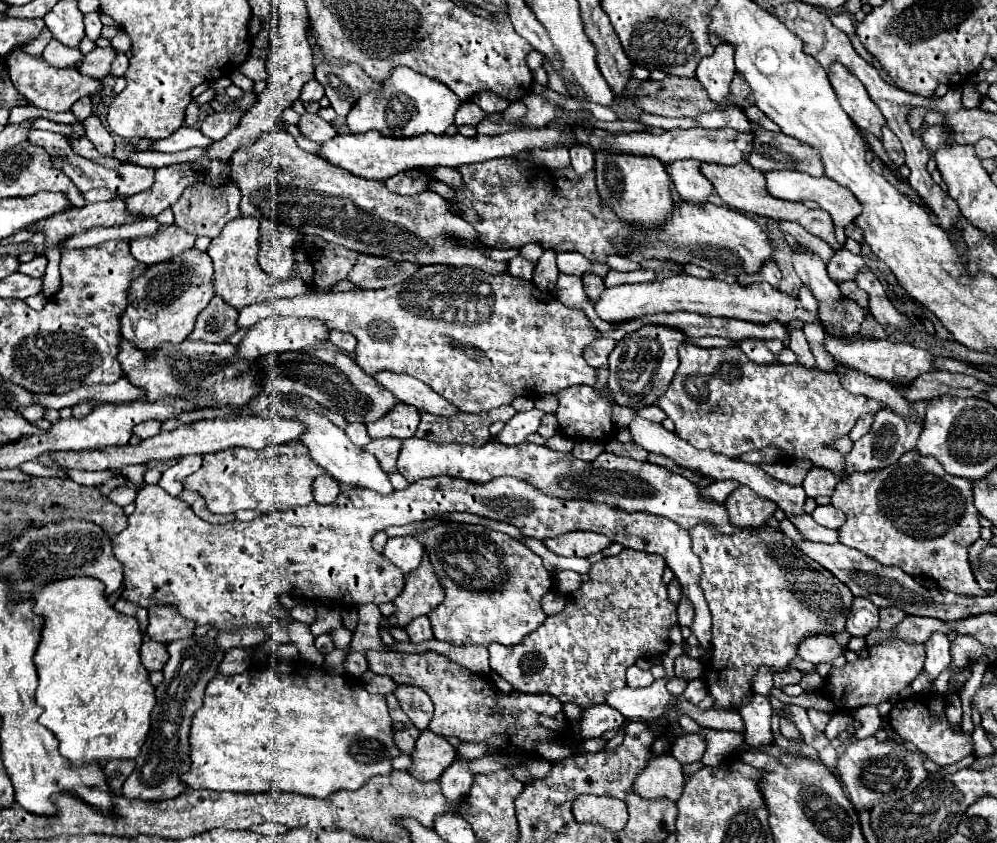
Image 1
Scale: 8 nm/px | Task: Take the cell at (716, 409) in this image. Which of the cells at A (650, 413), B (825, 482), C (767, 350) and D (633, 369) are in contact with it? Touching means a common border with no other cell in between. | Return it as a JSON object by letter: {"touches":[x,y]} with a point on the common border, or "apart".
{"A":{"touches":[662,410]},"B":{"touches":[827,469]},"C":{"touches":[753,360]},"D":{"touches":[674,372]}}

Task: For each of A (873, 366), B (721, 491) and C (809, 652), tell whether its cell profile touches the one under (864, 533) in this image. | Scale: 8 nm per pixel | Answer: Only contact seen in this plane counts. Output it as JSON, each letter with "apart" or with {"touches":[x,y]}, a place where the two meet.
{"A":"apart","B":"apart","C":"apart"}

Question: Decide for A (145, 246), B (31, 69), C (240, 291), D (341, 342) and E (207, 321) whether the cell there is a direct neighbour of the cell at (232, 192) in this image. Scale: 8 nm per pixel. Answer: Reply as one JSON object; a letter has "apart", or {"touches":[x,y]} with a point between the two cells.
{"A":{"touches":[185,230]},"B":"apart","C":{"touches":[226,224]},"D":"apart","E":"apart"}

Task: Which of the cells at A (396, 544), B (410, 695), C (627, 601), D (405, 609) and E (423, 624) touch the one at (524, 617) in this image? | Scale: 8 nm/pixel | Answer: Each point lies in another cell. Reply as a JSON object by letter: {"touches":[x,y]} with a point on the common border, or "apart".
{"A":{"touches":[419,542]},"B":"apart","C":{"touches":[522,637]},"D":{"touches":[438,582]},"E":{"touches":[431,626]}}

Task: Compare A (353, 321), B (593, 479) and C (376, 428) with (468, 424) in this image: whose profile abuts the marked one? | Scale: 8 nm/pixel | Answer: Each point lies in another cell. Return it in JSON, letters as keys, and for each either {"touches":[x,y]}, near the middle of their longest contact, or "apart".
{"A":{"touches":[485,411]},"B":{"touches":[452,442]},"C":{"touches":[418,424]}}

